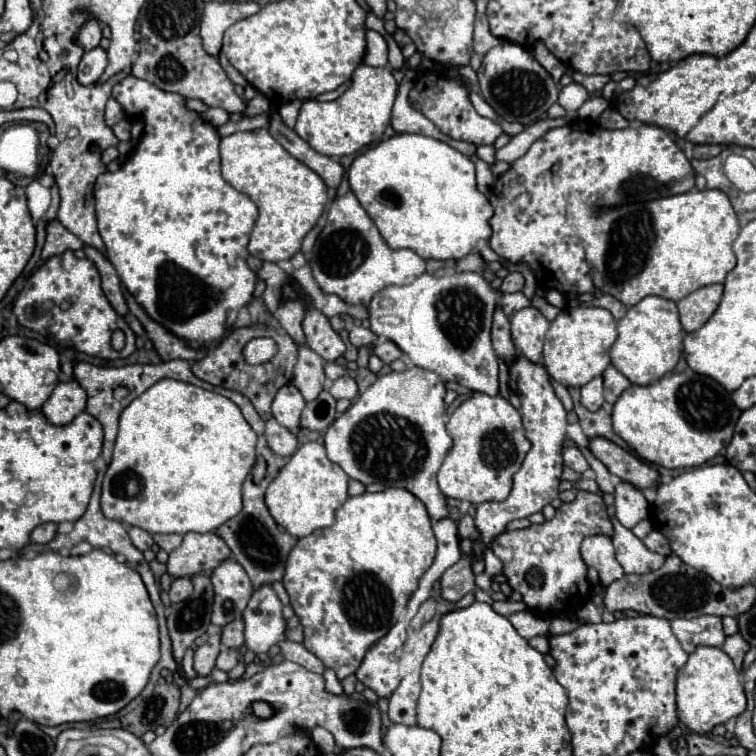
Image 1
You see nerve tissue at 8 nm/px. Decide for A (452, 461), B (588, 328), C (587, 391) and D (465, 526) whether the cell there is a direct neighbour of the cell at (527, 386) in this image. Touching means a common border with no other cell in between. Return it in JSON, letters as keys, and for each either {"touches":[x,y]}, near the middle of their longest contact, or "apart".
{"A":{"touches":[520,466]},"B":{"touches":[546,370]},"C":"apart","D":{"touches":[475,527]}}

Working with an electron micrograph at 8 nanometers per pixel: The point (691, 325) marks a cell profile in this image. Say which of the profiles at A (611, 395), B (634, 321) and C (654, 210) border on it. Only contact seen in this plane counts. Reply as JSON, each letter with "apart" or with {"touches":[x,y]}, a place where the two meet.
{"A":"apart","B":{"touches":[679,318]},"C":{"touches":[698,289]}}

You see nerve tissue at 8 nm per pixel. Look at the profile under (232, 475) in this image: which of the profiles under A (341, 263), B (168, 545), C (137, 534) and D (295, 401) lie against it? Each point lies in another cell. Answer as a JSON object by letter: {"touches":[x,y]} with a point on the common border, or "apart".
{"A":"apart","B":{"touches":[168,533]},"C":{"touches":[143,529]},"D":"apart"}

